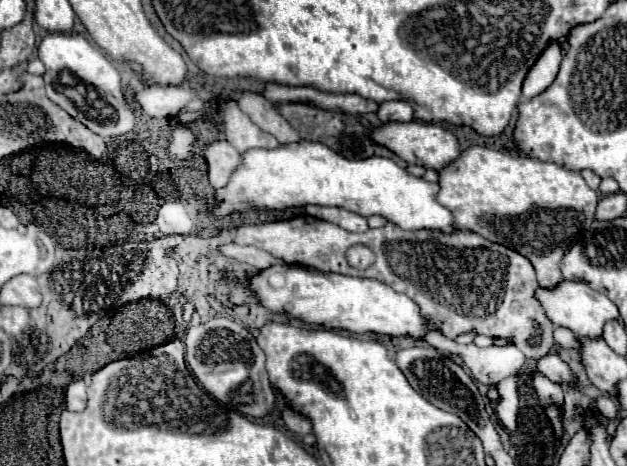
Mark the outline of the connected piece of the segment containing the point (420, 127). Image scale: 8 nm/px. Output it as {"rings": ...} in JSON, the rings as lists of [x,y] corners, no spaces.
{"rings":[[[390,121],[390,123],[384,123],[380,127],[374,127],[372,139],[374,139],[374,143],[388,147],[392,153],[396,153],[406,163],[416,163],[416,165],[422,165],[424,169],[436,169],[438,171],[460,155],[458,139],[450,131],[446,131],[444,127],[432,125],[432,123],[426,125],[420,121],[408,121],[408,123]]]}

